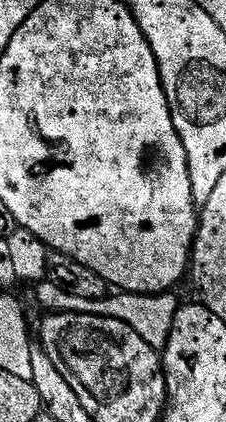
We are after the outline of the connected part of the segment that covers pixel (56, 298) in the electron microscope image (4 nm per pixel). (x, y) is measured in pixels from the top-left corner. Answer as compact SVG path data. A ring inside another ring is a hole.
M44 281L37 287L37 295L41 303L50 312L55 311L79 311L82 315L106 315L112 319L118 319L126 323L147 345L163 349L167 345L167 337L171 335L171 325L175 325L175 313L179 306L176 294L162 293L160 295L130 295L128 293L110 293L104 299L88 299L87 297L75 297L67 289L52 281Z

